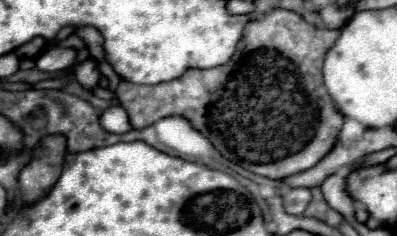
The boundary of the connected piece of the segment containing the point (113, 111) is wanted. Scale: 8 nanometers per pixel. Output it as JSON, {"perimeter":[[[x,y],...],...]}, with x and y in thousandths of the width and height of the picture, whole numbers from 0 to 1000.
{"perimeter":[[[282,441],[249,492],[249,525],[254,542],[264,542],[270,559],[285,559],[285,568],[310,568],[320,559],[330,534],[325,534],[325,500],[320,500],[320,475],[305,441]]]}

